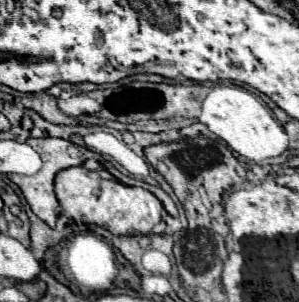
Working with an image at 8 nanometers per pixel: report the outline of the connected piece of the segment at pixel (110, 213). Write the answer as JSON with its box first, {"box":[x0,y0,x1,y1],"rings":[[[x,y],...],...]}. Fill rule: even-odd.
{"box":[56,167,162,235],"rings":[[[68,167],[56,175],[56,197],[66,217],[86,225],[100,225],[114,235],[148,235],[160,223],[162,203],[142,187],[128,187],[116,181],[106,169],[88,171],[86,167]]]}

